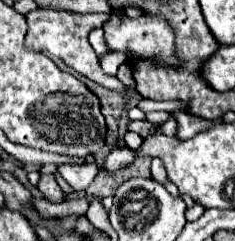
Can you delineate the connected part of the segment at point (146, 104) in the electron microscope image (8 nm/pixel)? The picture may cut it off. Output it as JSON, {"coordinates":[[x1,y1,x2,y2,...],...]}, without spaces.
{"coordinates":[[139,99,137,101,137,107,141,109,141,111,169,111,169,113,173,113,173,105,171,105,171,101,153,101,153,99]]}

